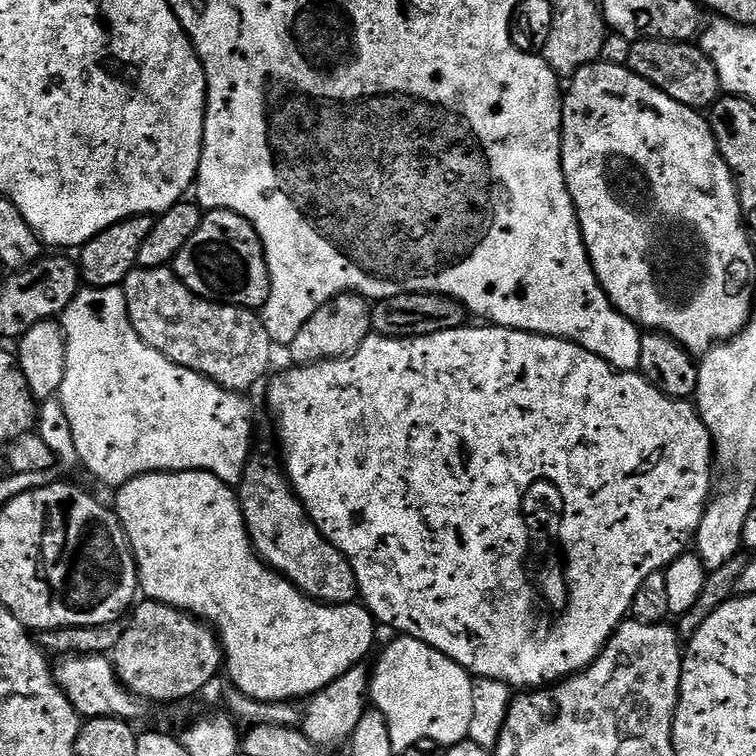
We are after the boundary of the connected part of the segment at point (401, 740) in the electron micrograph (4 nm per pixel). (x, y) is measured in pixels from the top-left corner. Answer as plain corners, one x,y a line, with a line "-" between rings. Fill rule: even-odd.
397,635
384,648
384,653
376,660
376,669
370,672
370,700
386,718
390,726
390,742
398,754
411,750
415,744
429,740
432,744
451,746
468,740
470,718
474,718
474,677
458,662
446,658
434,646
418,642
413,636

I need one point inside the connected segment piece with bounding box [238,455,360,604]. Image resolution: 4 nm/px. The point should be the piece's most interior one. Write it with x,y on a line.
285,538

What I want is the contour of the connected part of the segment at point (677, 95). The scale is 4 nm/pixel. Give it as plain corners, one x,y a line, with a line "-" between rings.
637,40
630,50
630,58
626,66
631,72
638,74
638,78
670,94
674,102
682,102
682,106
708,110
722,96
718,70
714,70
714,62
710,62
710,58
706,58
704,51
692,42

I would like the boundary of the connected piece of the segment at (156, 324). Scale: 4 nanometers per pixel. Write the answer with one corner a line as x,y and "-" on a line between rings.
137,266
124,280
122,287
126,294
128,313
134,330
138,330
142,342
146,342
154,350
170,358
170,362
194,370
198,375
210,378
218,386
241,394
251,393
251,388
264,375
265,377
269,375
268,367
272,364
274,345
263,319
253,309
218,304
214,300
207,300
194,294
178,279
171,267
141,268

